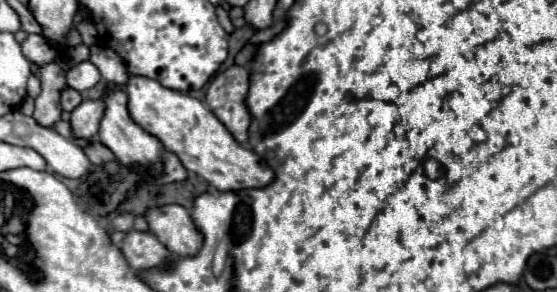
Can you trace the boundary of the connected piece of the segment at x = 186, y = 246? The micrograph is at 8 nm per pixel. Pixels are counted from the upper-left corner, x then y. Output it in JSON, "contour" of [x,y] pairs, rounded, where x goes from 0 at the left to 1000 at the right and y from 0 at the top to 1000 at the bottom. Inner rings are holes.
{"contour":[[[325,702],[268,716],[260,729],[268,791],[314,873],[346,880],[364,839],[364,805],[343,750],[343,729]]]}

